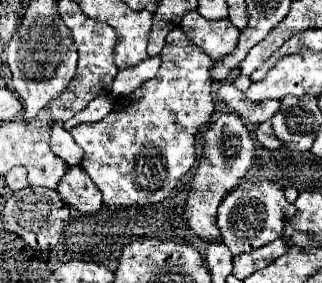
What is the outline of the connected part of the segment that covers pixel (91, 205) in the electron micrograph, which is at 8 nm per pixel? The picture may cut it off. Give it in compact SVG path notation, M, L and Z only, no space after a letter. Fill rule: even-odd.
M69 167L57 185L59 197L81 213L95 213L101 207L101 191L81 167Z

